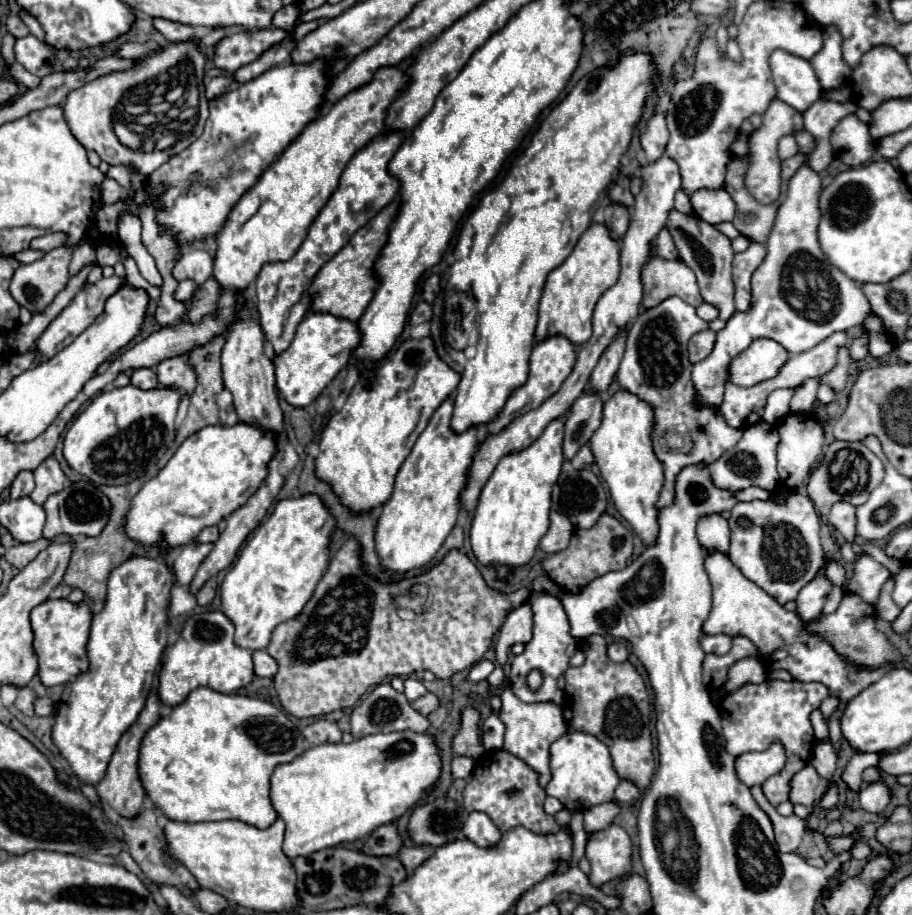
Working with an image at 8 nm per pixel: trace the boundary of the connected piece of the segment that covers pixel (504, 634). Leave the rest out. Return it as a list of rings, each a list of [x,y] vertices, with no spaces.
[[[533,592],[531,598],[529,598],[523,606],[515,608],[515,610],[507,616],[507,620],[505,620],[505,624],[503,624],[501,632],[499,632],[499,644],[497,644],[497,648],[495,648],[495,652],[497,652],[497,664],[499,664],[499,666],[505,666],[509,648],[511,648],[513,644],[517,644],[517,642],[527,644],[527,642],[531,640],[531,626],[533,626],[533,624],[531,624],[531,620],[533,620],[531,600],[533,600],[535,596],[537,596],[537,592]]]

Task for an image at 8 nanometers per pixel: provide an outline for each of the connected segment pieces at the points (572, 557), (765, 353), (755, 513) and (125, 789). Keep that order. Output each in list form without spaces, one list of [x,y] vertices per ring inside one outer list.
[[[603,514],[593,528],[589,528],[589,530],[577,528],[565,550],[551,554],[543,560],[543,570],[561,590],[581,592],[591,580],[607,574],[611,570],[623,570],[627,566],[631,554],[633,554],[633,534],[631,534],[631,530],[625,528],[611,514]]]
[[[755,340],[747,350],[731,360],[729,382],[737,386],[753,386],[769,380],[787,362],[787,350],[775,340]]]
[[[791,492],[787,504],[775,504],[773,500],[737,502],[727,522],[731,530],[727,552],[731,562],[777,602],[795,600],[797,592],[815,580],[817,572],[825,566],[825,552],[819,538],[821,522],[805,494]]]
[[[153,692],[143,708],[143,712],[139,714],[137,722],[123,734],[123,738],[119,740],[119,746],[117,746],[117,752],[113,754],[111,762],[109,762],[109,768],[107,768],[107,774],[105,778],[97,784],[97,794],[99,794],[99,800],[101,802],[107,802],[119,816],[125,816],[125,818],[135,818],[139,812],[141,812],[141,804],[143,804],[143,798],[145,798],[145,792],[143,792],[143,786],[141,786],[141,780],[139,780],[139,772],[137,772],[137,760],[139,760],[139,744],[145,736],[145,732],[159,720],[159,698],[157,694]]]

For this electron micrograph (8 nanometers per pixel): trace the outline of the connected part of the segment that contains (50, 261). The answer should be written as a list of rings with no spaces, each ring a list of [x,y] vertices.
[[[59,246],[31,264],[21,264],[11,278],[11,296],[29,312],[43,312],[43,306],[47,306],[69,280],[67,268],[71,254],[71,248]]]

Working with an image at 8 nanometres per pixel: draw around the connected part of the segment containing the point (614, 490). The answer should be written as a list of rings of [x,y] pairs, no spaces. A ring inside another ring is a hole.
[[[619,390],[605,402],[603,422],[589,440],[595,462],[601,470],[601,478],[609,488],[615,508],[639,534],[643,546],[653,546],[657,542],[659,508],[655,504],[665,480],[663,466],[655,458],[651,446],[651,416],[653,412],[649,404],[643,404],[643,400],[639,400],[637,396]]]

